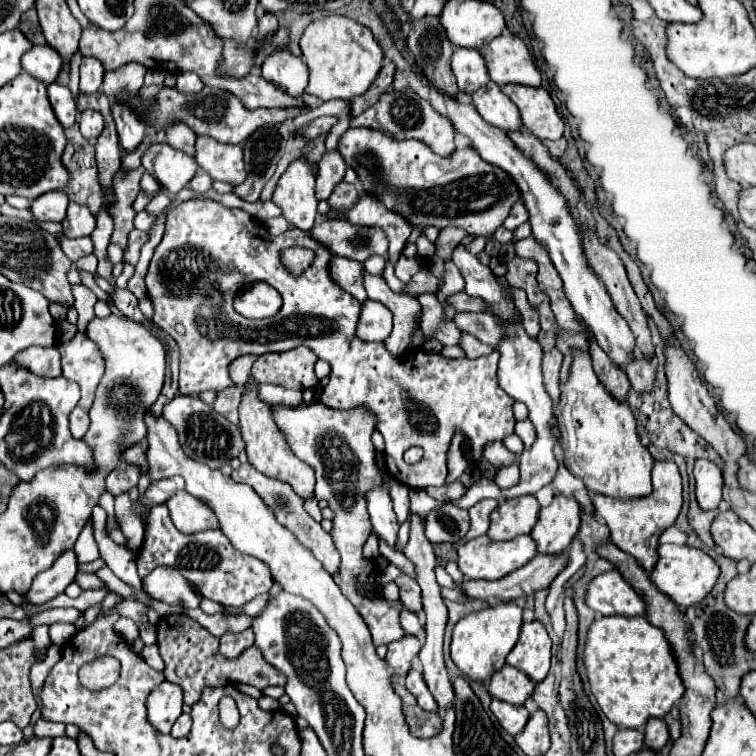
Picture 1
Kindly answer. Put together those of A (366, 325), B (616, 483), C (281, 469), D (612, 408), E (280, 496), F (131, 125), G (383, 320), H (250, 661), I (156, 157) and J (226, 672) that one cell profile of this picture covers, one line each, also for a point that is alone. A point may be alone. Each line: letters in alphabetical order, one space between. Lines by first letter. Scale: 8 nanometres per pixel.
A G
B D
C
E
F
H J
I

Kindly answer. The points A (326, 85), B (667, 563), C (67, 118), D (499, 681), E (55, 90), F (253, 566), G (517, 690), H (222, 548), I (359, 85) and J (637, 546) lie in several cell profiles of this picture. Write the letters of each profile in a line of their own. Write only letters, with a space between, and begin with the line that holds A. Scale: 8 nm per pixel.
A I
B
C E
D G
F H
J

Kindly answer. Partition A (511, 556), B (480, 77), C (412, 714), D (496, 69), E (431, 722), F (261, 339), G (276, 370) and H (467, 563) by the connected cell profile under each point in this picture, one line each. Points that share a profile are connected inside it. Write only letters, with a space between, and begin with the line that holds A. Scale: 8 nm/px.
A H
B
C E
D
F
G

